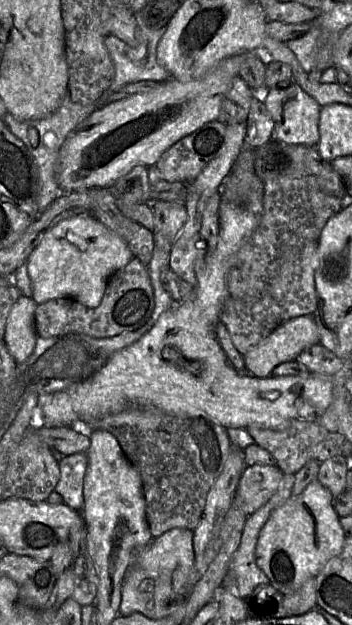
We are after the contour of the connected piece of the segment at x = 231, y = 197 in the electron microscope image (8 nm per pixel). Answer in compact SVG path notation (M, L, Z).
M244 146L244 148L240 151L239 155L237 156L230 173L225 178L223 183L220 185L220 205L218 213L219 234L218 234L217 246L214 251L205 253L205 256L201 261L201 266L197 267L196 271L197 283L193 289L194 292L193 296L185 302L174 303L168 310L166 310L160 315L156 323L146 334L144 334L138 341L136 341L132 345L112 354L103 364L103 366L87 380L75 383L61 391L53 393L40 393L37 399L36 416L33 421L34 426L46 427L46 428L81 426L81 428L85 428L86 426L94 422L96 419L107 414L118 413L129 408L154 408L161 412L172 415L185 416L185 417L197 417L197 416L205 417L226 427L227 429L246 428L249 426L255 426L259 428L282 430L288 427L290 422L295 419L299 420L317 419L333 403L332 376L307 371L300 375L292 375L284 377L270 376L267 378L259 378L248 373L247 371L238 371L230 364L215 334L215 326L219 322L221 307L229 296L227 288L227 274L234 264L235 258L237 256L240 247L257 228L263 212L264 185L255 172L254 149L255 148Z

